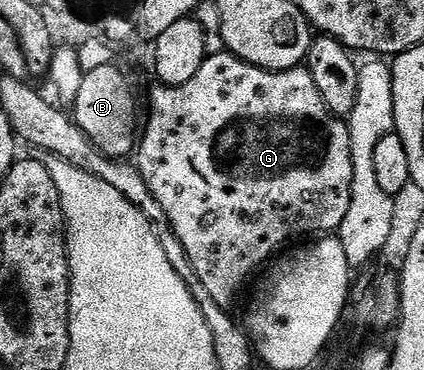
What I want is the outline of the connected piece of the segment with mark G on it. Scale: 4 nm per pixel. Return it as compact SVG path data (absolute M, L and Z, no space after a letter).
M230 52L208 55L204 64L199 68L199 72L195 72L195 76L191 80L187 80L187 84L178 86L157 84L157 87L150 92L149 119L146 122L144 119L143 122L143 137L135 150L135 165L137 171L143 176L143 180L147 180L147 188L151 188L151 196L155 196L155 200L159 200L159 208L163 208L165 221L171 224L173 234L179 240L179 244L183 244L183 248L187 252L187 260L191 260L191 268L195 272L199 284L203 284L207 296L211 296L211 300L215 300L215 304L226 308L233 308L237 297L241 294L241 289L248 284L249 277L261 265L264 267L274 255L288 247L285 245L288 244L289 238L301 238L304 234L332 235L334 232L340 231L343 216L347 216L347 208L351 208L351 136L349 128L342 119L329 111L323 96L319 96L319 88L315 88L315 80L311 80L308 69L264 70L244 62Z

